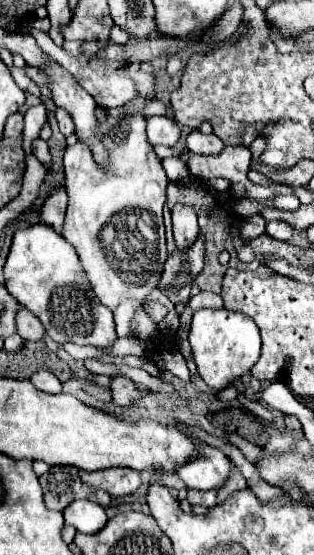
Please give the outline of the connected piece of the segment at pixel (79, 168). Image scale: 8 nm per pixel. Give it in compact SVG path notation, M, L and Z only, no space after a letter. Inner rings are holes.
M138 96L126 106L110 108L108 122L100 124L104 144L110 150L110 170L102 170L94 162L84 142L68 146L64 154L68 212L62 236L76 248L98 300L112 310L118 336L132 336L130 320L156 288L168 256L162 222L168 178L162 160L146 140L142 116L146 102L144 96Z

